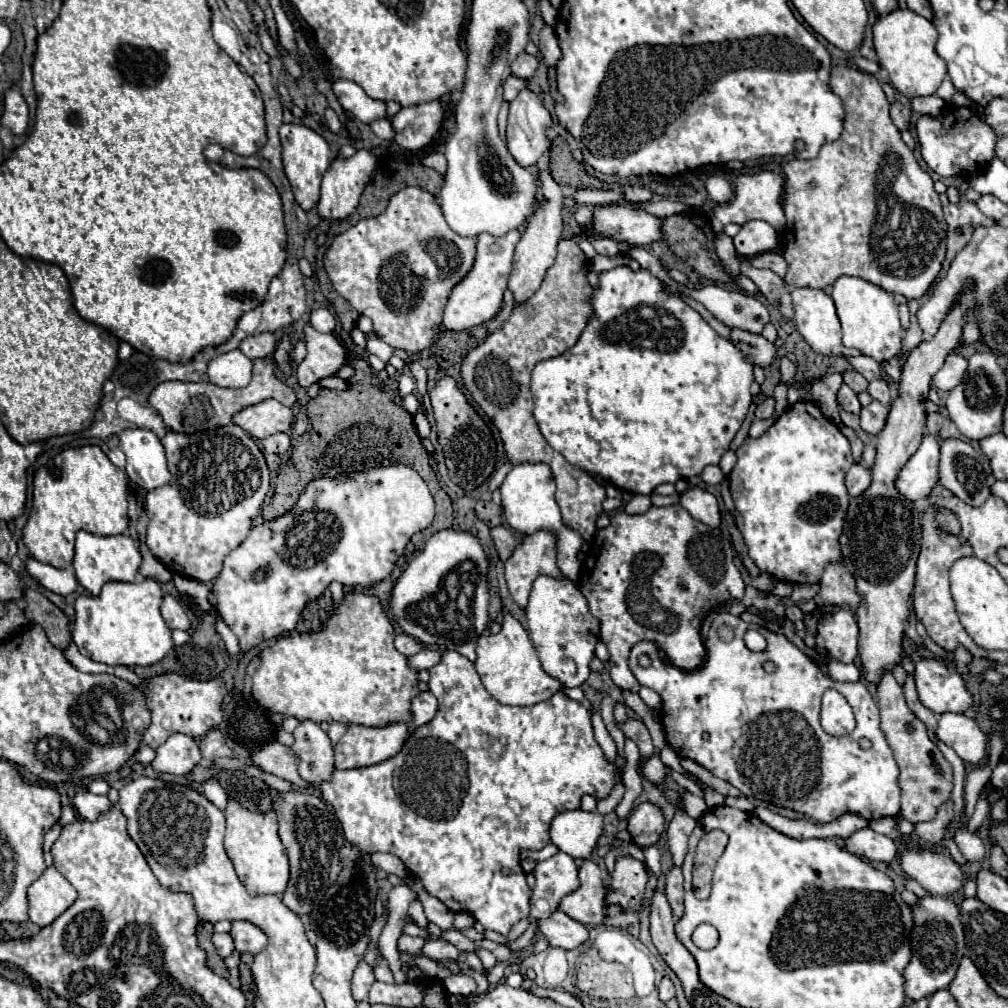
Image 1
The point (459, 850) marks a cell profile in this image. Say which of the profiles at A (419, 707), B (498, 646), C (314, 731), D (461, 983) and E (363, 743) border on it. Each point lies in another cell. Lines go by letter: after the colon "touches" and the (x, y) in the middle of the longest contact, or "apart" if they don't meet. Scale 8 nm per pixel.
A: touches (434, 714)
B: touches (502, 702)
C: touches (328, 780)
D: apart
E: touches (378, 762)

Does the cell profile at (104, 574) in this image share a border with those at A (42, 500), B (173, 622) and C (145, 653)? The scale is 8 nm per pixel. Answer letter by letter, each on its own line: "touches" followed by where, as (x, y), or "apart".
A: touches (93, 534)
B: apart
C: touches (107, 582)

